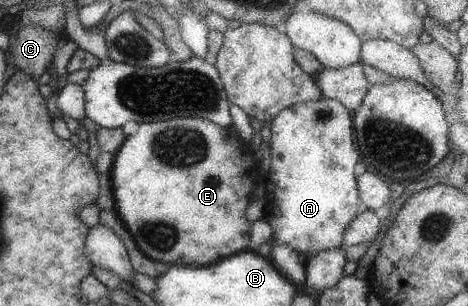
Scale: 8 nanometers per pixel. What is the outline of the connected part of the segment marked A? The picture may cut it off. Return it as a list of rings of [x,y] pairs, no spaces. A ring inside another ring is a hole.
[[[322,96],[315,102],[309,100],[285,108],[269,123],[271,140],[265,154],[270,156],[271,166],[264,186],[267,205],[262,218],[273,228],[271,241],[287,244],[307,259],[319,252],[342,246],[345,230],[350,227],[353,218],[366,209],[359,198],[357,178],[353,172],[355,164],[359,162],[359,152],[355,152],[355,122],[351,122],[349,111],[341,102]]]

